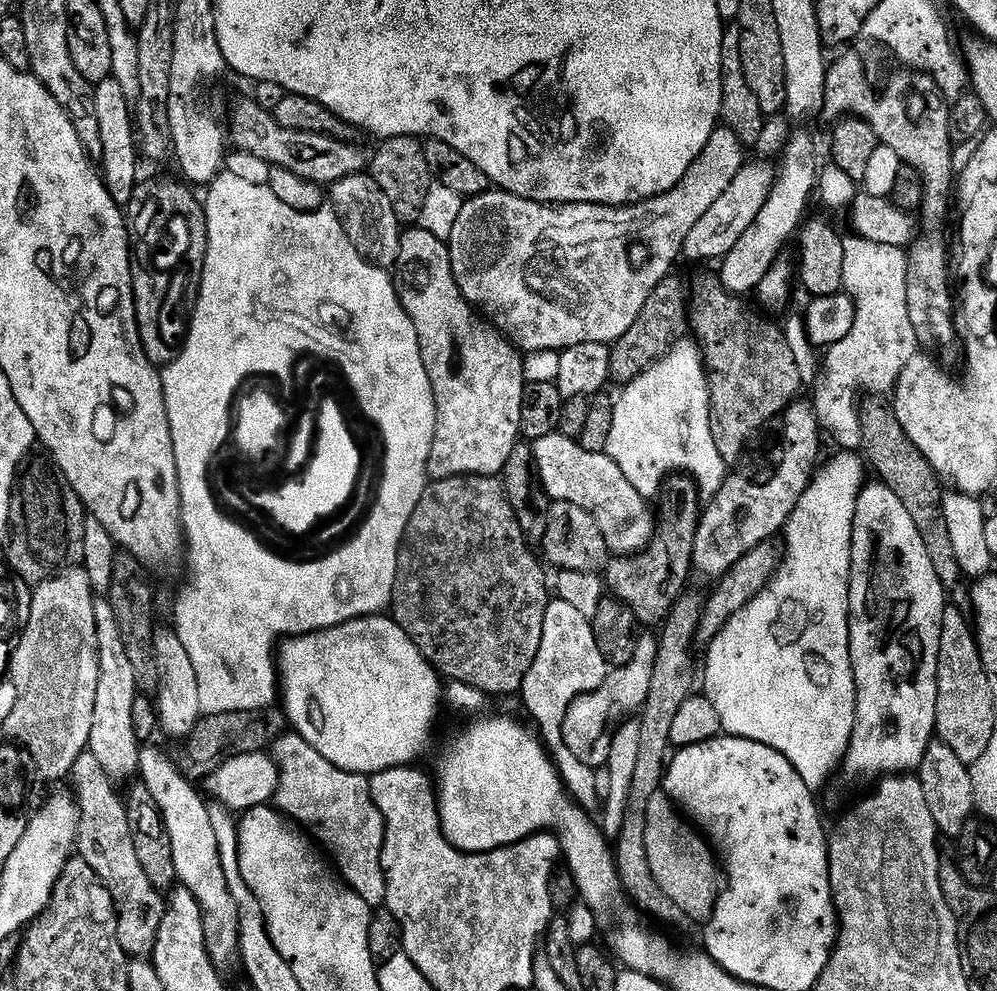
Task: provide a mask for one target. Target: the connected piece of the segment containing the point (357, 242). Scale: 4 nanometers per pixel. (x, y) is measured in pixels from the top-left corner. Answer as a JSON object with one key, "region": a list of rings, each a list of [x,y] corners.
{"region":[[[371,175],[342,178],[337,184],[331,185],[330,204],[342,222],[350,242],[354,242],[354,250],[358,250],[364,260],[385,270],[397,267],[402,225],[394,214],[394,206],[390,206],[390,198],[386,198],[382,186],[378,186]]]}

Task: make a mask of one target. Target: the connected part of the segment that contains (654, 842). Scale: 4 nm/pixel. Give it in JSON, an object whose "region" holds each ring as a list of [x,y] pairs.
{"region":[[[663,790],[650,798],[645,820],[646,858],[658,886],[662,886],[662,894],[666,894],[666,898],[670,898],[670,902],[674,902],[674,906],[678,906],[678,910],[682,910],[682,914],[686,914],[692,922],[706,922],[714,914],[722,891],[722,868],[717,853],[710,847],[709,841],[681,815]]]}

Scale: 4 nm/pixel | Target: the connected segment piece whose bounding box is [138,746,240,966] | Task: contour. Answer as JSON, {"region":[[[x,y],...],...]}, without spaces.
{"region":[[[141,747],[140,766],[138,769],[142,787],[150,790],[154,802],[160,811],[160,817],[170,838],[174,850],[174,870],[177,881],[194,894],[198,906],[204,915],[204,933],[206,950],[213,964],[223,966],[237,959],[240,951],[238,934],[238,905],[230,894],[222,862],[218,858],[218,842],[210,826],[208,804],[205,797],[176,769],[176,764],[160,748]]]}

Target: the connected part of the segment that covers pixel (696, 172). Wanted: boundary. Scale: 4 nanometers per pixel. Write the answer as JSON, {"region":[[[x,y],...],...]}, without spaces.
{"region":[[[717,126],[710,134],[710,142],[706,142],[702,154],[690,166],[690,170],[686,170],[686,174],[682,178],[682,182],[678,182],[678,186],[674,186],[669,192],[663,192],[661,196],[655,196],[637,204],[627,204],[621,208],[602,206],[601,204],[561,204],[559,206],[539,204],[533,200],[518,198],[514,194],[499,190],[489,190],[480,196],[465,199],[462,214],[458,214],[458,222],[454,222],[454,230],[446,242],[454,278],[469,304],[481,313],[487,314],[494,327],[504,333],[517,348],[525,353],[541,352],[542,350],[560,352],[570,346],[578,346],[586,342],[598,342],[611,346],[622,338],[622,334],[626,334],[626,330],[630,330],[630,326],[634,326],[634,322],[638,318],[638,314],[642,314],[642,306],[646,306],[646,298],[650,298],[654,286],[658,286],[658,282],[673,275],[675,268],[672,267],[675,266],[676,259],[678,261],[681,259],[686,234],[690,234],[690,230],[694,230],[694,225],[701,220],[702,214],[706,214],[706,210],[710,210],[710,206],[714,206],[714,202],[718,202],[718,198],[722,198],[722,194],[726,194],[730,182],[734,182],[734,178],[738,178],[738,174],[744,169],[746,163],[744,152],[746,152],[746,146],[738,138],[738,134],[734,134],[734,130]]]}

